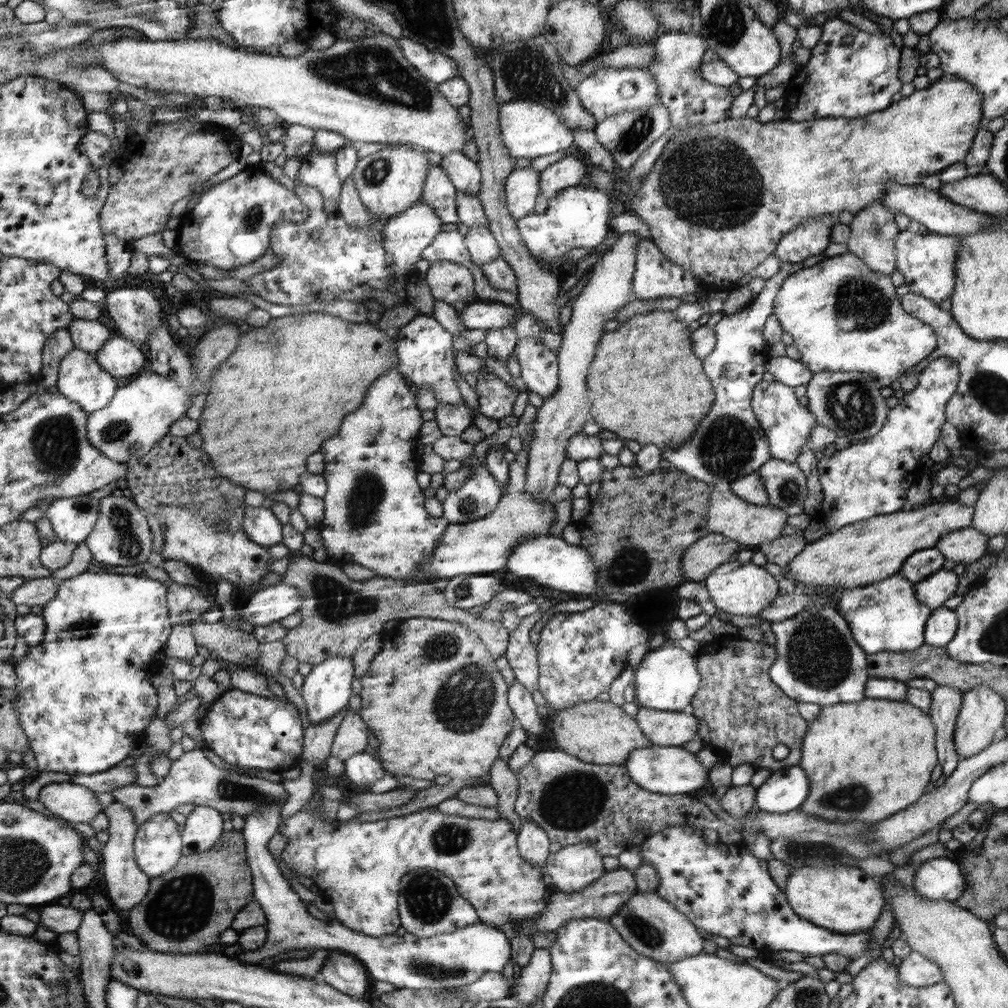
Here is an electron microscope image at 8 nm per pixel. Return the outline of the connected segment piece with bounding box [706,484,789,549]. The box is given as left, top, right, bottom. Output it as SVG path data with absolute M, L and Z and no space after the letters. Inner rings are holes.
M710 484L713 494L709 501L709 516L707 516L706 526L712 532L725 535L748 548L754 549L760 545L781 538L782 529L788 523L788 514L783 507L767 505L755 505L746 502L741 496L734 494L730 489L720 491Z

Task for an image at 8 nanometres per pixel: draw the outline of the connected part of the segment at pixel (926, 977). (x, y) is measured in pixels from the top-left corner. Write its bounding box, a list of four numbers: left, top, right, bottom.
[897,951,942,988]

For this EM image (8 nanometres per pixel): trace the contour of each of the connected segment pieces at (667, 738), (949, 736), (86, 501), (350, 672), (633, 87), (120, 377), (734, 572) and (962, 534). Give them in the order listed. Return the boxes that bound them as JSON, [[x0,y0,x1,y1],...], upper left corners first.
[[635,707,699,747],[928,685,963,782],[45,494,101,543],[302,655,355,726],[578,68,660,120],[95,333,146,384],[703,561,778,617],[936,526,990,566]]

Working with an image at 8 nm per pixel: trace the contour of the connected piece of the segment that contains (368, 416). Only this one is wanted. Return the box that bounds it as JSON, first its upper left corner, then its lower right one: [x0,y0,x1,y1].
[316,364,449,583]

